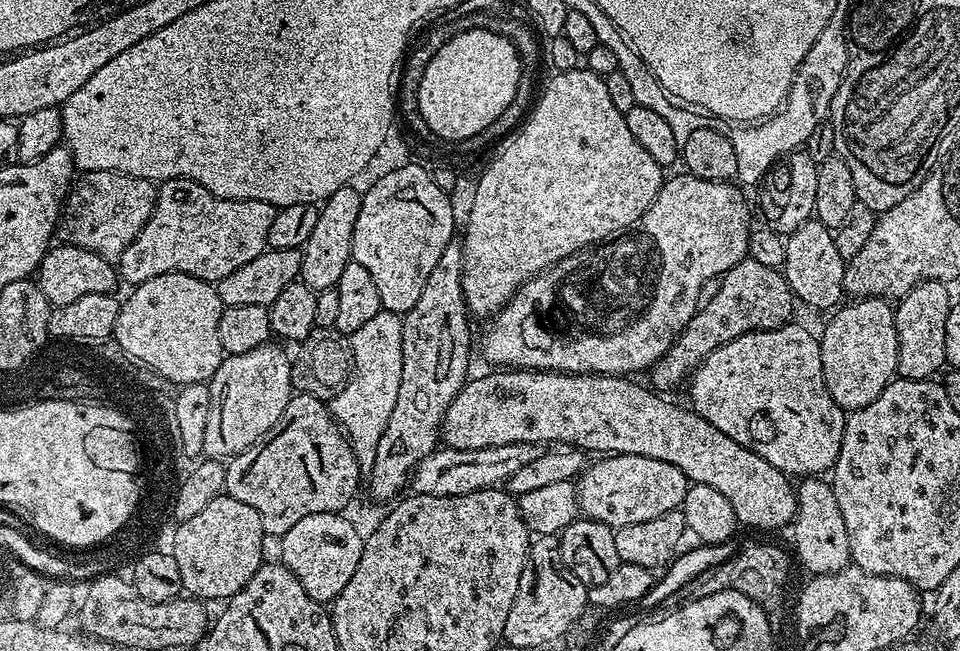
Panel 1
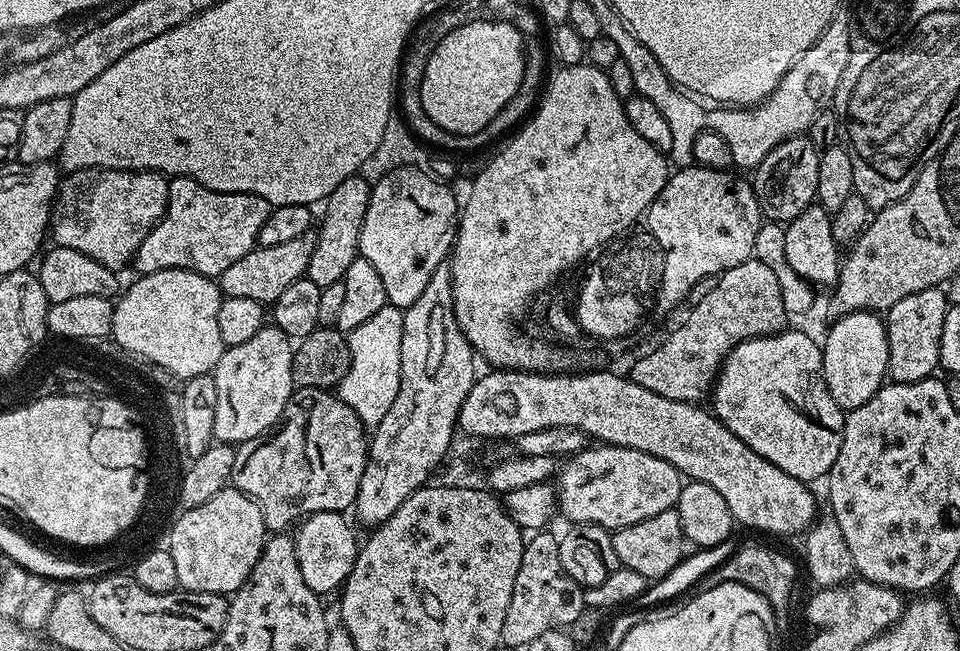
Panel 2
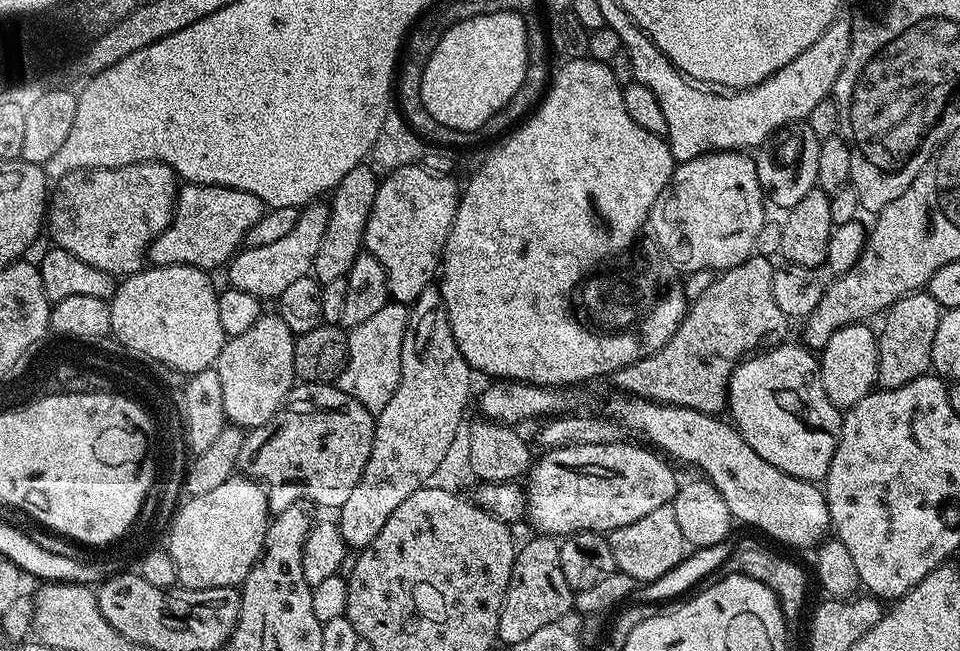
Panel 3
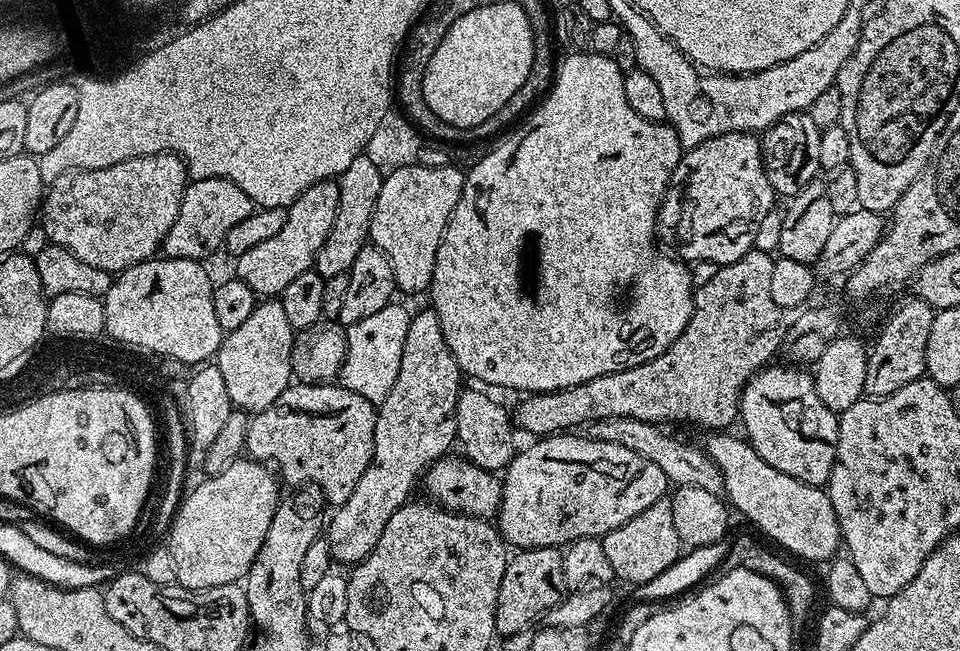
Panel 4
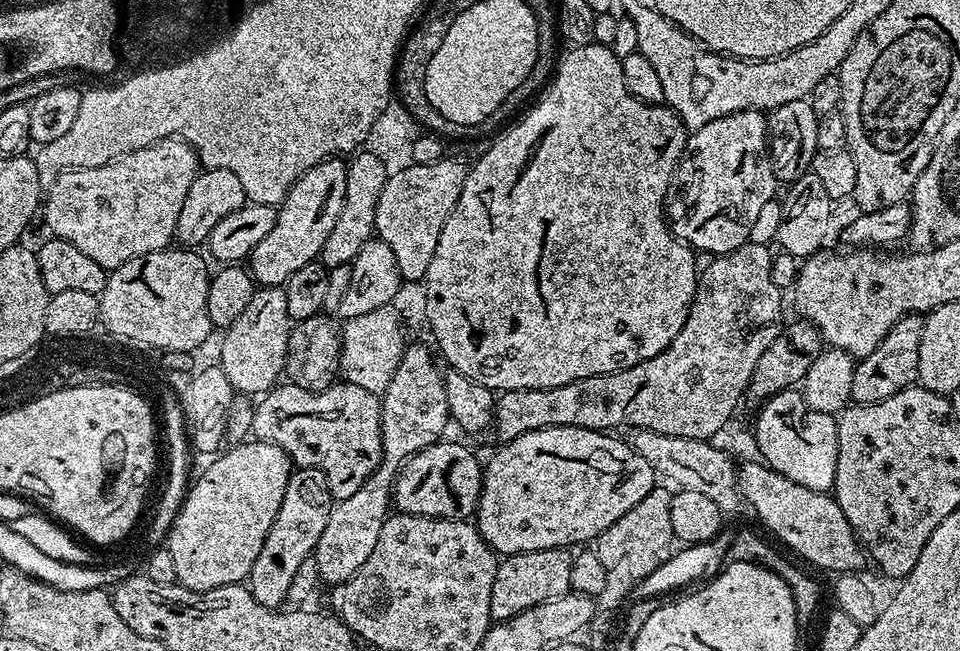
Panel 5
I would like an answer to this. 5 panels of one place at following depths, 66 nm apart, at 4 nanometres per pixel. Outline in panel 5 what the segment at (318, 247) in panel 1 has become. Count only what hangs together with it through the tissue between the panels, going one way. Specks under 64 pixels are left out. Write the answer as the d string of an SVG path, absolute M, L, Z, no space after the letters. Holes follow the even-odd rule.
M365 150L357 151L347 161L347 166L346 198L342 202L342 214L338 214L338 222L334 222L334 230L330 230L330 238L326 238L318 257L319 263L327 269L351 264L358 250L362 250L362 246L366 246L366 242L373 239L376 231L378 198L382 198L382 190L389 177L381 158Z

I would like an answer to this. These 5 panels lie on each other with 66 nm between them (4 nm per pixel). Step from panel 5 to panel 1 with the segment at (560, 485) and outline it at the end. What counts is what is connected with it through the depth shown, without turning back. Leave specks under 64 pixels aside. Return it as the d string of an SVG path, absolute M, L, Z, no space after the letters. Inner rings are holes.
M608 454L593 459L580 473L575 486L581 513L587 519L609 524L615 530L634 526L634 522L647 522L649 518L658 518L658 514L666 514L666 510L680 508L689 483L686 474L682 474L678 466L670 466L670 462L658 462L658 458L642 458L634 454Z

